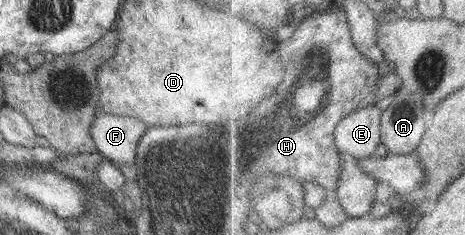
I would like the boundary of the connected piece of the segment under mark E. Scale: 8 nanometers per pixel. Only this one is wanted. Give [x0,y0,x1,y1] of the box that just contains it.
[337,106,383,160]

